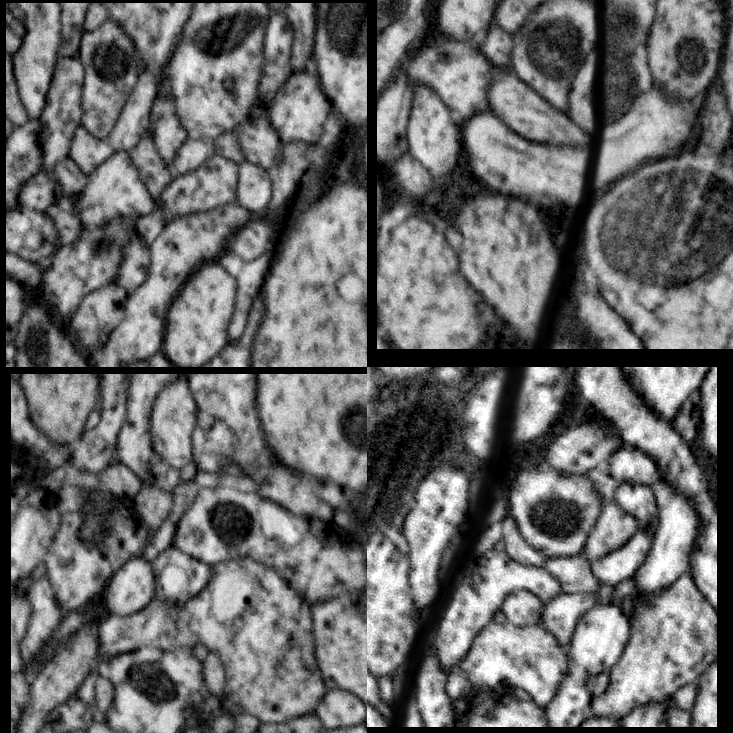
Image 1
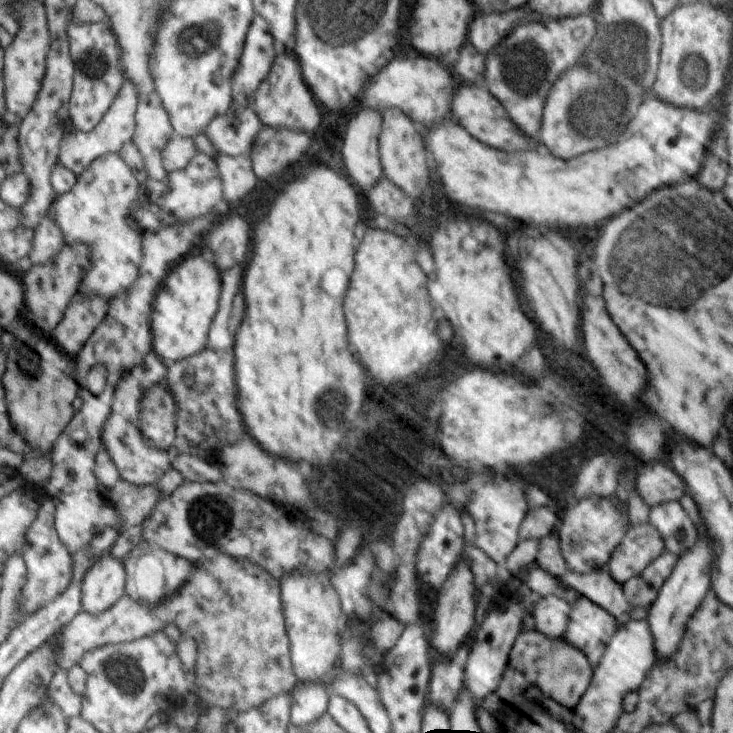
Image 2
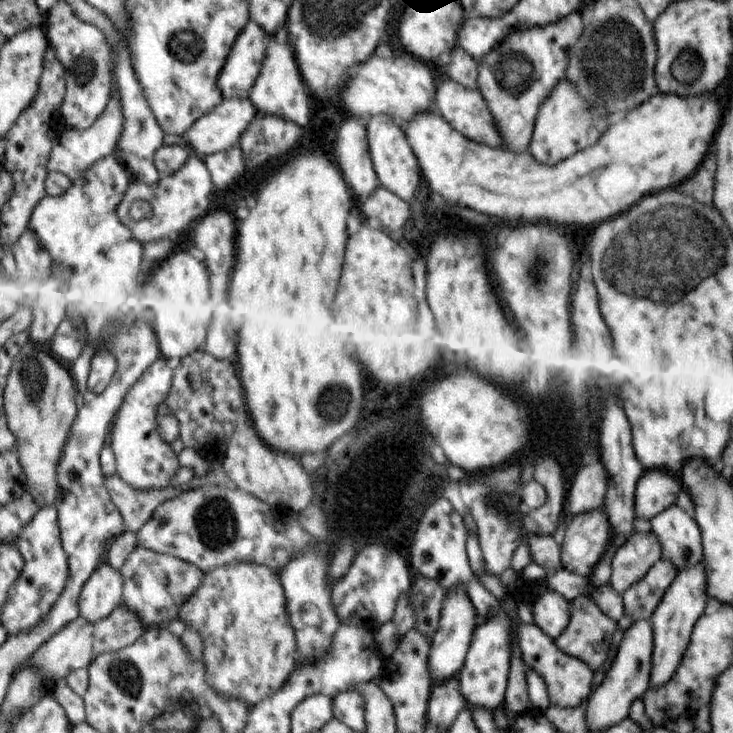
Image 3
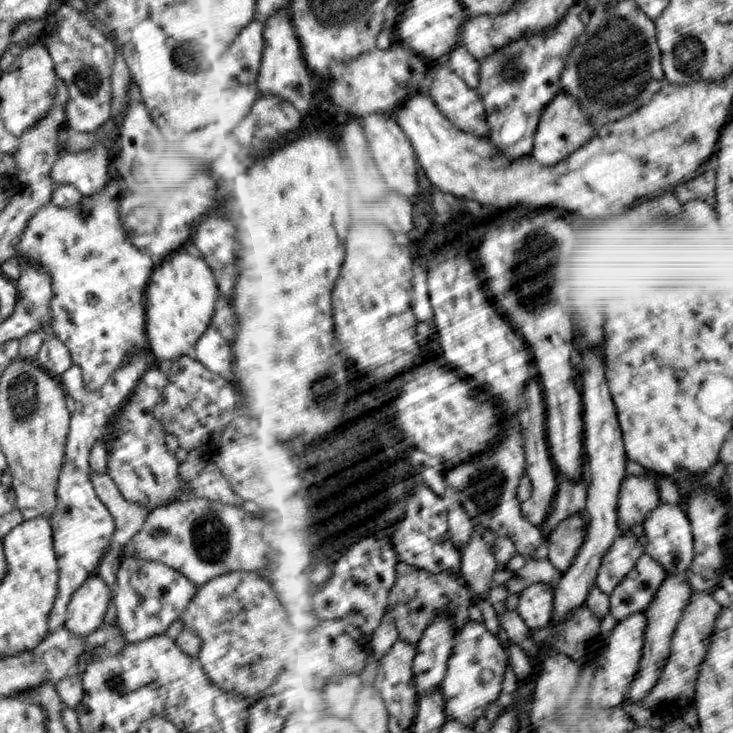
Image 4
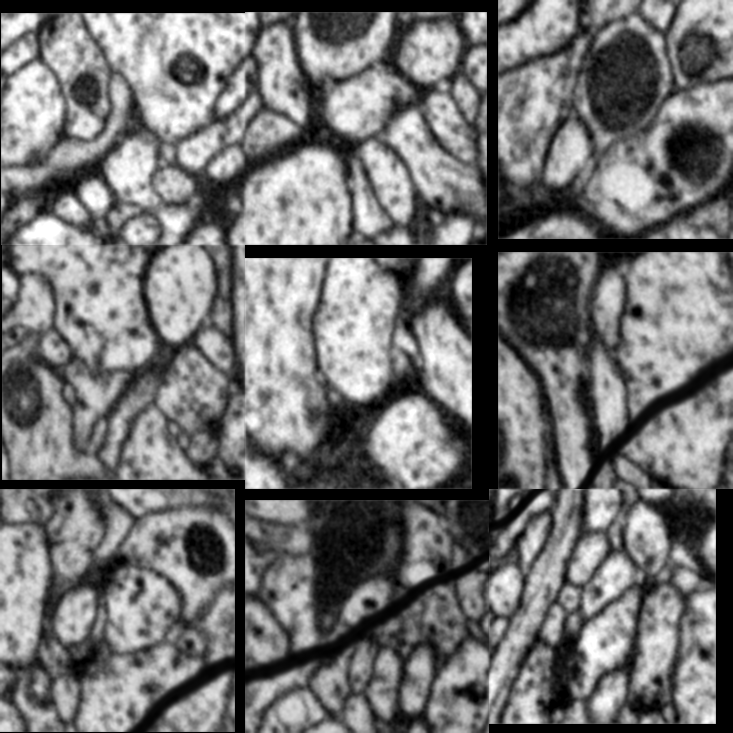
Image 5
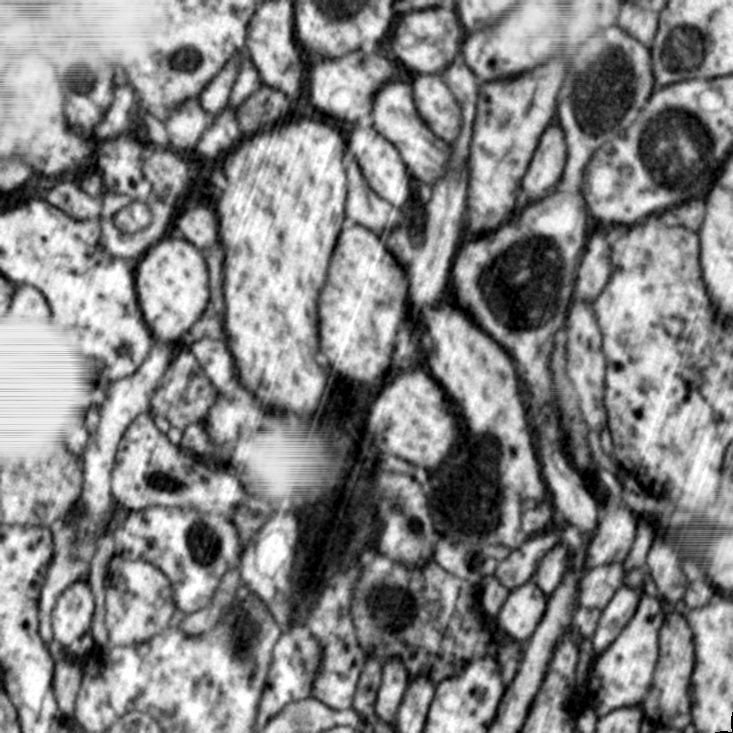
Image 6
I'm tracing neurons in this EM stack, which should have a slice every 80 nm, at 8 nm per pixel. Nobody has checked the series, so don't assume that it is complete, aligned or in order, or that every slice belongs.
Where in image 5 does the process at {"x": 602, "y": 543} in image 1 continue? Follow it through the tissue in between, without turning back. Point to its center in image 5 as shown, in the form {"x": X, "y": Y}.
{"x": 593, "y": 549}

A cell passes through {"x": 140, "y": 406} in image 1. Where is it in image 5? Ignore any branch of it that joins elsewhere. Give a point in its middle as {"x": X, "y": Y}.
{"x": 155, "y": 470}

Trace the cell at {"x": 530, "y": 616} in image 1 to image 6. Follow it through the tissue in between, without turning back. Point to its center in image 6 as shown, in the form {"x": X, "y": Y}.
{"x": 524, "y": 608}

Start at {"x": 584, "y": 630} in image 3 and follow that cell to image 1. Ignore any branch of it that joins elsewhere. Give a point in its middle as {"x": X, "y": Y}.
{"x": 560, "y": 615}

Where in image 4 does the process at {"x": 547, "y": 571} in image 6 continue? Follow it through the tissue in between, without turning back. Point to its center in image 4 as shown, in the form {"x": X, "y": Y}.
{"x": 565, "y": 543}

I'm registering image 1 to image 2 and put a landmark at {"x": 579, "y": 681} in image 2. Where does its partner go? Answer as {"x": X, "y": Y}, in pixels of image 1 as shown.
{"x": 548, "y": 671}

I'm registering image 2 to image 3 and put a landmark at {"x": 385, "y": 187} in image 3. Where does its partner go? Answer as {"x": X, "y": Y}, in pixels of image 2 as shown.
{"x": 391, "y": 188}

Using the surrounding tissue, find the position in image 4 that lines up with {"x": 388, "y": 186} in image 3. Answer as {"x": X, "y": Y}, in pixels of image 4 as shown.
{"x": 393, "y": 180}

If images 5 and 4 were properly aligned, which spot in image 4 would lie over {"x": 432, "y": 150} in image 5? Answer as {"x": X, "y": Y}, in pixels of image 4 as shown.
{"x": 429, "y": 125}

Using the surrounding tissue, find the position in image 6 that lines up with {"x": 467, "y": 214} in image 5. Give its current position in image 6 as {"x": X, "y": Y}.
{"x": 464, "y": 195}

